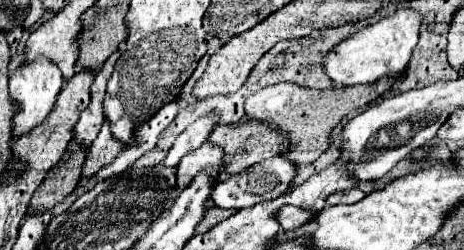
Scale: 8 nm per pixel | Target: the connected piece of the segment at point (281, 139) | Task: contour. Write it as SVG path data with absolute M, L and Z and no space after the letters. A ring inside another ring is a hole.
M242 118L234 124L220 124L208 138L210 142L224 148L224 160L226 160L226 174L238 174L246 170L250 164L258 164L264 158L280 156L290 148L290 138L282 130L272 130L266 122Z

